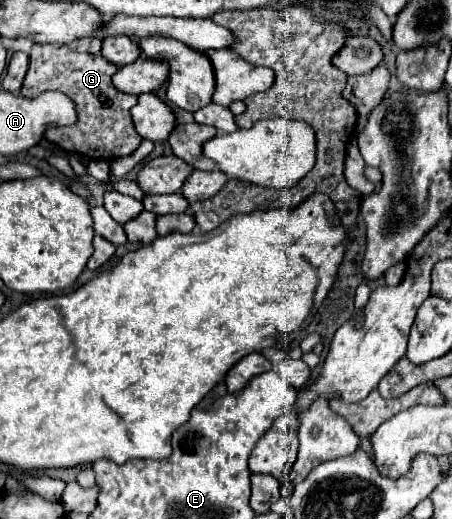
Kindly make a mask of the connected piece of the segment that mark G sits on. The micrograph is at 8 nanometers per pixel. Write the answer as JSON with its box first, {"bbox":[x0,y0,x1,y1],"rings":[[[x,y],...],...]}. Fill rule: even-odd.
{"bbox":[20,45,142,159],"rings":[[[34,45],[30,51],[30,69],[26,73],[20,93],[24,97],[38,97],[42,91],[52,89],[68,95],[74,101],[78,121],[66,127],[48,127],[44,133],[44,137],[58,149],[66,153],[76,151],[80,155],[92,155],[98,159],[126,157],[136,151],[142,141],[130,119],[130,107],[136,105],[138,97],[126,95],[112,87],[112,75],[116,71],[118,67],[108,63],[102,55],[78,53],[70,47]]]}

